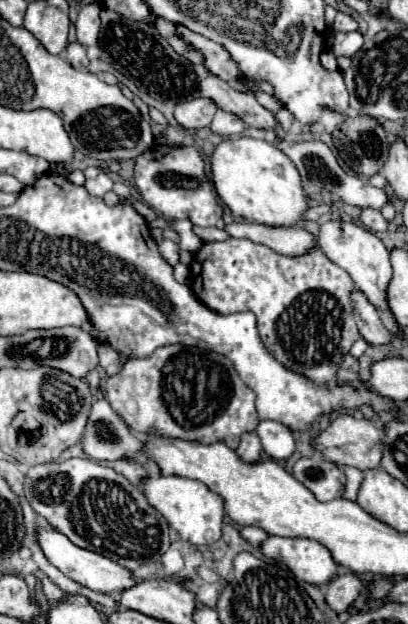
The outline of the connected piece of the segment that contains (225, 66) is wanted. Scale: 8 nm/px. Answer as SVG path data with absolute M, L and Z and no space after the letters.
M177 26L177 34L185 42L189 42L195 50L203 52L205 66L211 74L217 74L219 78L223 78L227 82L233 82L235 78L241 76L233 58L229 58L229 54L225 54L225 50L221 50L221 46L217 46L215 42L209 42L209 38L201 38L201 34L195 34L185 26Z

